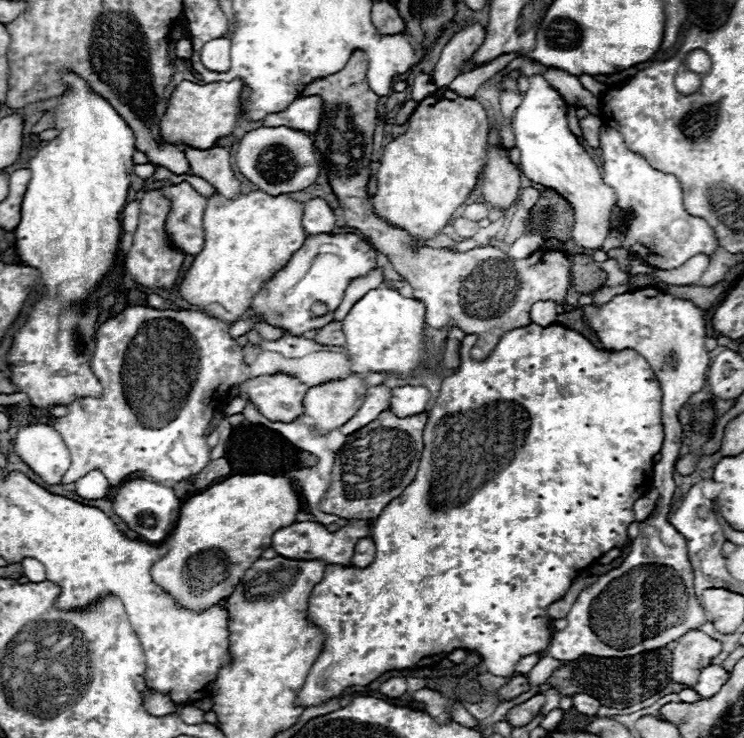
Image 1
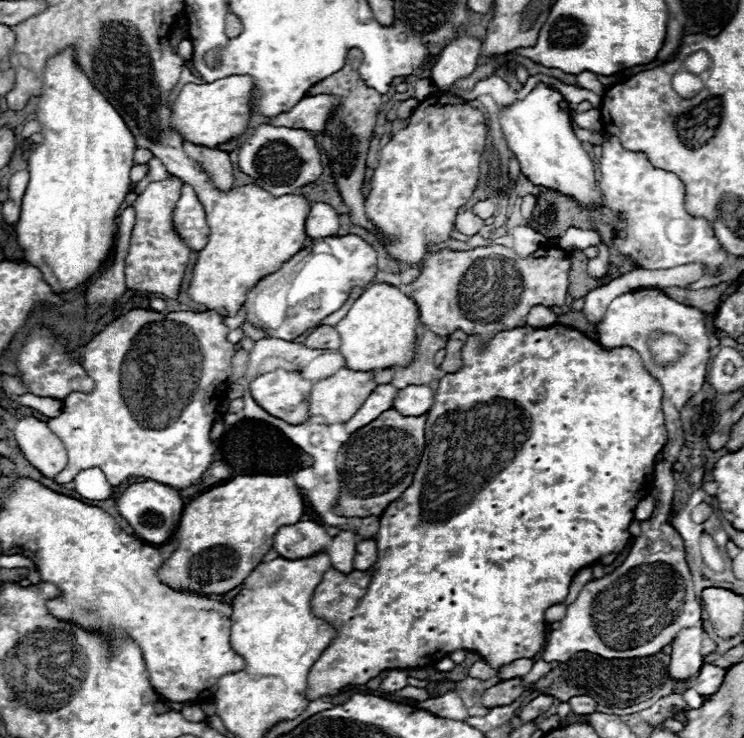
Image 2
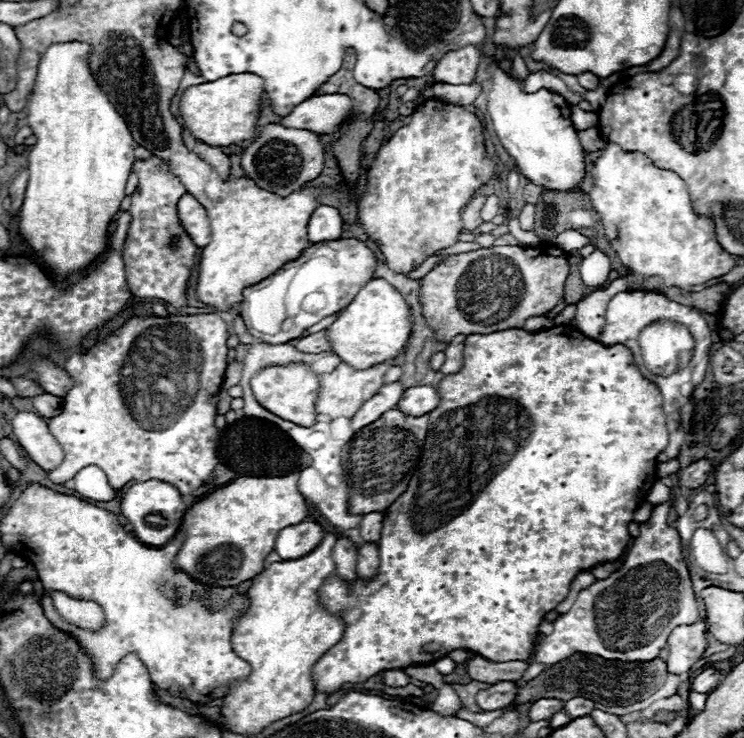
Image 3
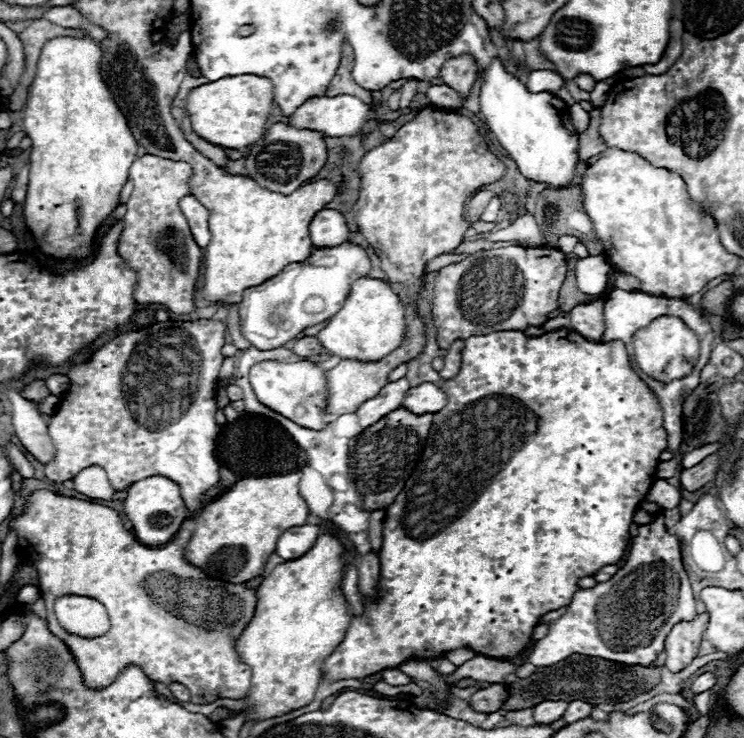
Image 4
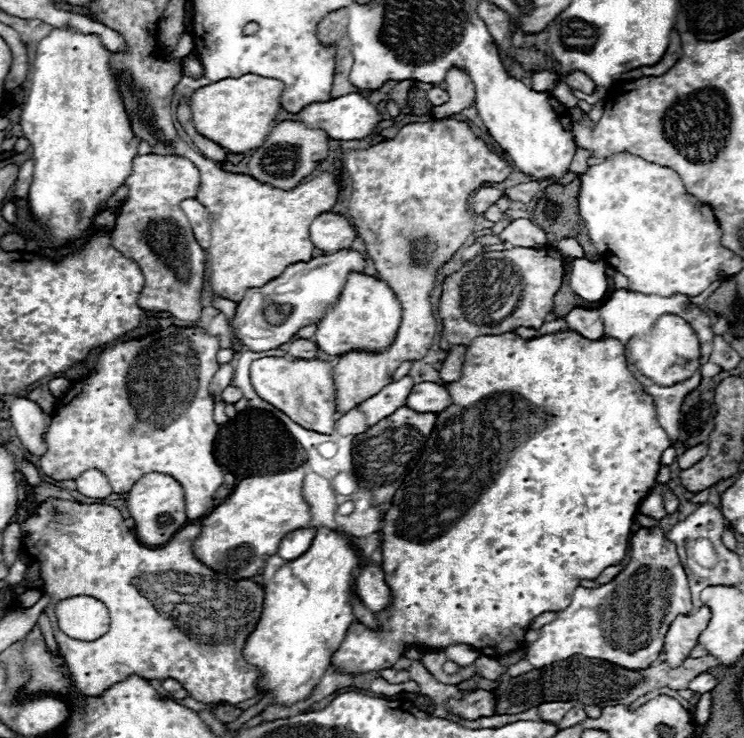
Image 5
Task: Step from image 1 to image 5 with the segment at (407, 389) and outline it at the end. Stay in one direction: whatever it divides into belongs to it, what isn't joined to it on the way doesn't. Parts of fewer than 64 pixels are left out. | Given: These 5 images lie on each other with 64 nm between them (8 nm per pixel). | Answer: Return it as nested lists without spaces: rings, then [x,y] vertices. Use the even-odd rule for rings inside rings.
[[[422,382],[416,384],[406,398],[406,406],[416,412],[442,412],[450,406],[450,394],[446,392],[446,386],[434,384],[434,382]]]

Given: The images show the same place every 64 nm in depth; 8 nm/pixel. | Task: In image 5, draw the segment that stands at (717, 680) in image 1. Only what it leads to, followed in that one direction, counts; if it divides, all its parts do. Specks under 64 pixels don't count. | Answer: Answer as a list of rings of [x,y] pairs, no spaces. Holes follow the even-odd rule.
[[[698,674],[692,682],[690,682],[690,690],[696,692],[696,694],[704,694],[704,692],[710,692],[714,690],[716,686],[716,678],[712,674]]]

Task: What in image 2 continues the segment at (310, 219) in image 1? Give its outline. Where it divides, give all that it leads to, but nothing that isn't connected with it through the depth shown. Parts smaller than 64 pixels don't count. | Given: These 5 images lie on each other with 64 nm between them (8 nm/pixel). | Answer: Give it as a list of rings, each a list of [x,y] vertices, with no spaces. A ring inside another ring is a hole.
[[[314,202],[310,206],[308,218],[306,218],[306,234],[312,240],[326,238],[326,236],[336,236],[338,228],[340,228],[338,212],[332,206],[328,206],[324,202]]]

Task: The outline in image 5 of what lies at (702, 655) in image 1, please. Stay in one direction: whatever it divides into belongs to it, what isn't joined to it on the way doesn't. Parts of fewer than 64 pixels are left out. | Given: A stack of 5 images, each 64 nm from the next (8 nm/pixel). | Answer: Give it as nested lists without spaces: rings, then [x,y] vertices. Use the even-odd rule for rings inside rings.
[[[706,606],[694,610],[690,616],[678,616],[674,620],[664,640],[666,664],[670,668],[678,668],[690,656],[692,648],[698,644],[698,636],[704,632],[708,622],[710,622],[710,608]]]

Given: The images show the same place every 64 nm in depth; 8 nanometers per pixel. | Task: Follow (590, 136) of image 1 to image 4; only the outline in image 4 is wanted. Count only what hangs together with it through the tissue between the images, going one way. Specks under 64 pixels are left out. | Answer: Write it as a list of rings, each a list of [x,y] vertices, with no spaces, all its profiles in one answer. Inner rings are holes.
[[[572,104],[570,106],[570,118],[572,118],[572,124],[578,132],[584,132],[590,124],[590,114],[586,110],[580,108],[580,104]]]

